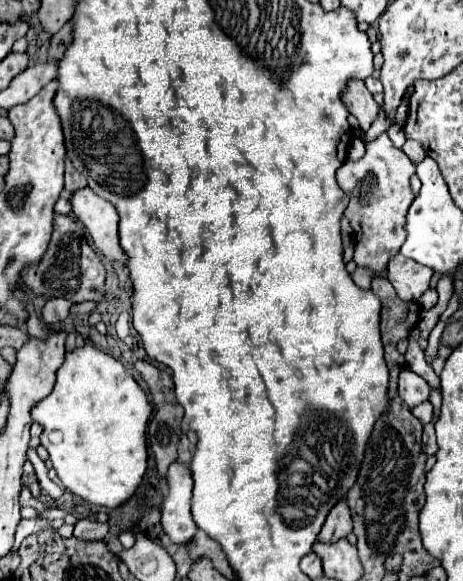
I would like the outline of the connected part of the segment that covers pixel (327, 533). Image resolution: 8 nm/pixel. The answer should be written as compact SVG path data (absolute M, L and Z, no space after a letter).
M343 498L329 512L329 516L327 516L327 520L325 520L317 540L321 540L321 542L335 542L339 538L345 538L351 532L351 528L353 528L353 524L351 524L351 510L349 510L349 504L347 504L347 498Z

